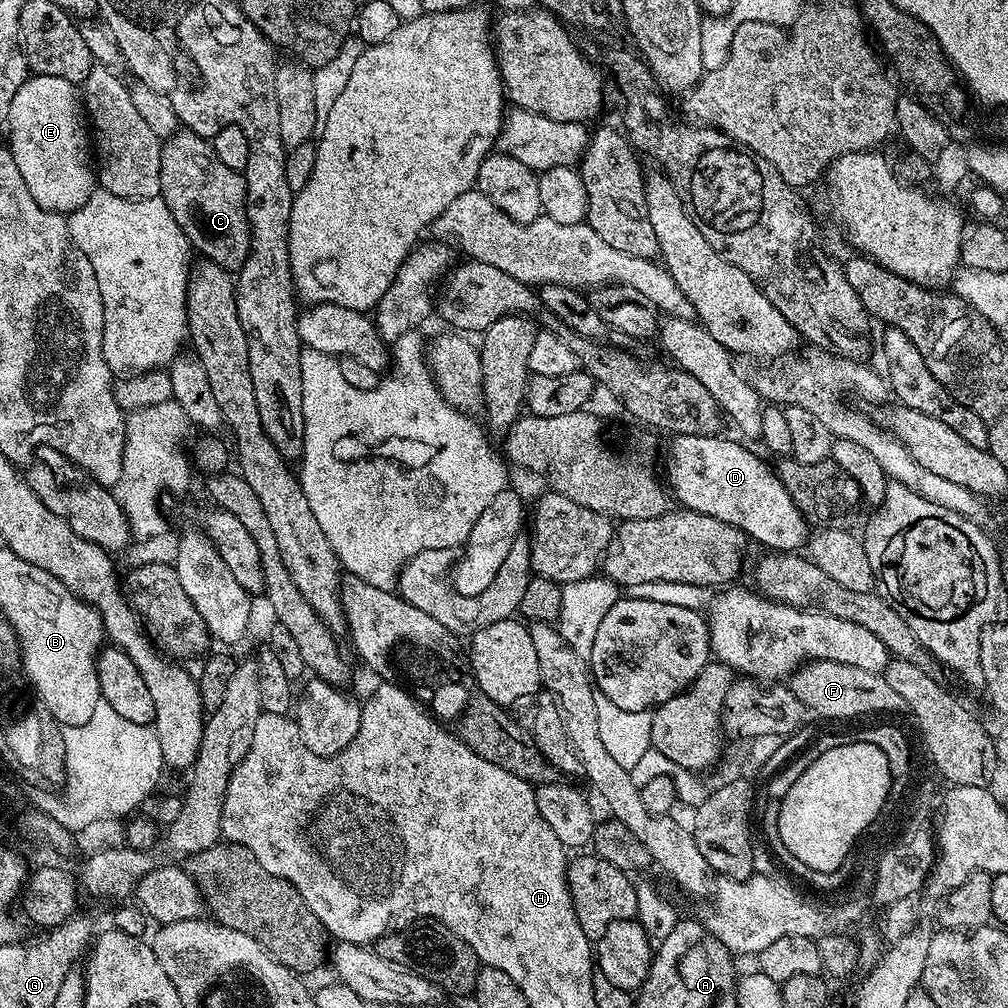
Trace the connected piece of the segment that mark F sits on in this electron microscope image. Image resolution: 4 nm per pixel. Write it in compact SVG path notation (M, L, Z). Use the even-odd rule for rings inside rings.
M813 660L792 673L790 687L809 713L817 712L828 720L848 720L851 716L868 716L871 712L905 711L902 698L881 673L858 670L858 666L846 666L842 662Z

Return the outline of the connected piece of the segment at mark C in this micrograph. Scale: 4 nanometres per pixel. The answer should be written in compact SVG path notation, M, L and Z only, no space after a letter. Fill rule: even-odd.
M187 130L177 131L175 136L163 141L160 157L162 186L159 199L164 201L170 214L174 214L174 222L178 222L182 234L186 234L189 245L199 255L201 252L204 260L213 260L229 272L239 273L252 249L252 235L248 225L248 188L244 184L243 175L230 169L218 158L218 154L205 137Z

